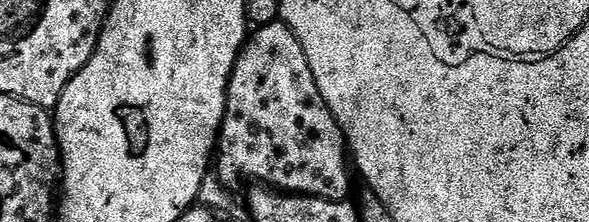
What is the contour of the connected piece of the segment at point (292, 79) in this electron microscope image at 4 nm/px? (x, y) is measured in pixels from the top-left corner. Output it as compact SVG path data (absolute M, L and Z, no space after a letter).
M281 20L259 26L244 42L244 48L240 51L240 57L236 60L236 66L228 84L228 102L224 112L224 122L220 128L218 152L214 157L214 172L227 187L235 187L234 185L240 185L243 181L252 181L248 183L267 185L273 189L287 191L301 197L321 197L327 201L342 201L349 196L348 169L350 173L350 154L346 148L344 132L338 127L332 112L320 100L318 83L314 83L314 71L310 71L310 59L306 59L306 51L302 51L302 43L298 43L292 28Z

